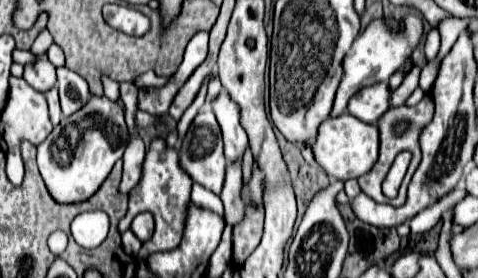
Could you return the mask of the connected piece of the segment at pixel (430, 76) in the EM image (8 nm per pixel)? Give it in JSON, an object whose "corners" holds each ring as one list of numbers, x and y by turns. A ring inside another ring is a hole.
{"corners":[[427,63,425,67,423,67,423,71,421,71,421,81,419,81,419,87,427,93,427,91,431,91,431,87,433,87,433,83,435,83,435,77,437,77,437,65,439,63]]}

